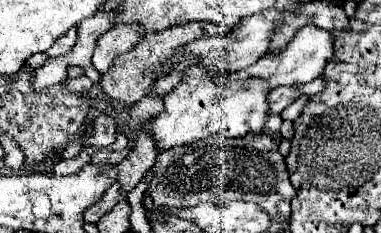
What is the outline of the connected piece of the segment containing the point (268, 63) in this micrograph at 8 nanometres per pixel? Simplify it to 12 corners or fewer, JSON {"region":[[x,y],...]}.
{"region":[[301,28],[267,54],[221,82],[263,78],[269,88],[307,84],[333,56],[333,36]]}

